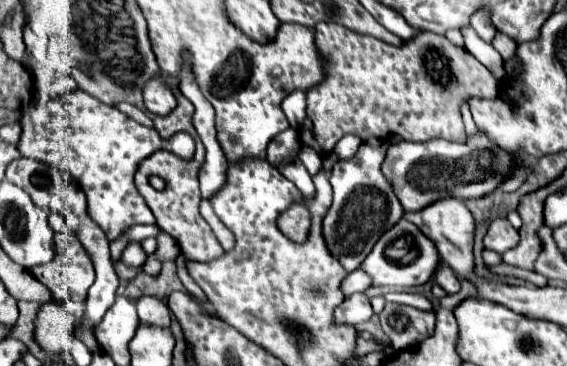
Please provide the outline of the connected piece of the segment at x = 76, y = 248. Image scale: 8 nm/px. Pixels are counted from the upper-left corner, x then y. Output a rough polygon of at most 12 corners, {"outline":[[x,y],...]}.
{"outline":[[72,230],[58,232],[56,256],[30,274],[56,300],[84,302],[94,268]]}

